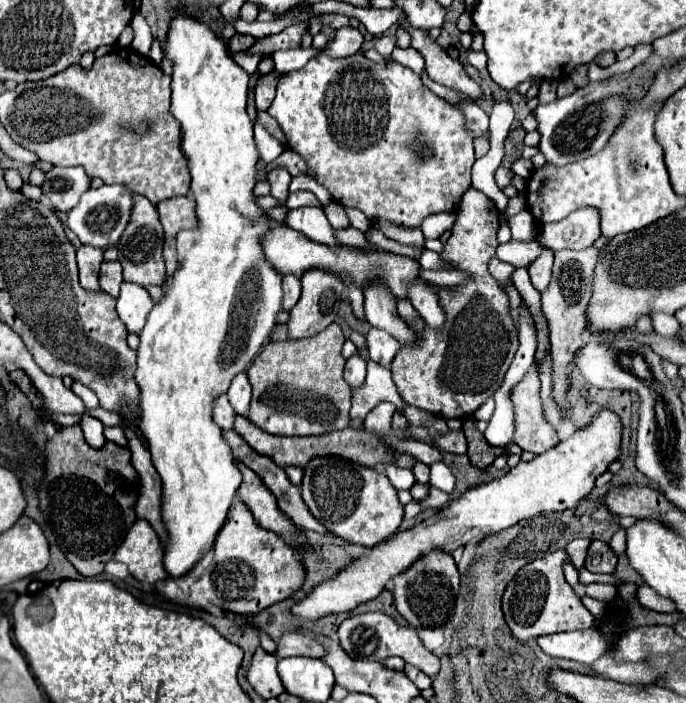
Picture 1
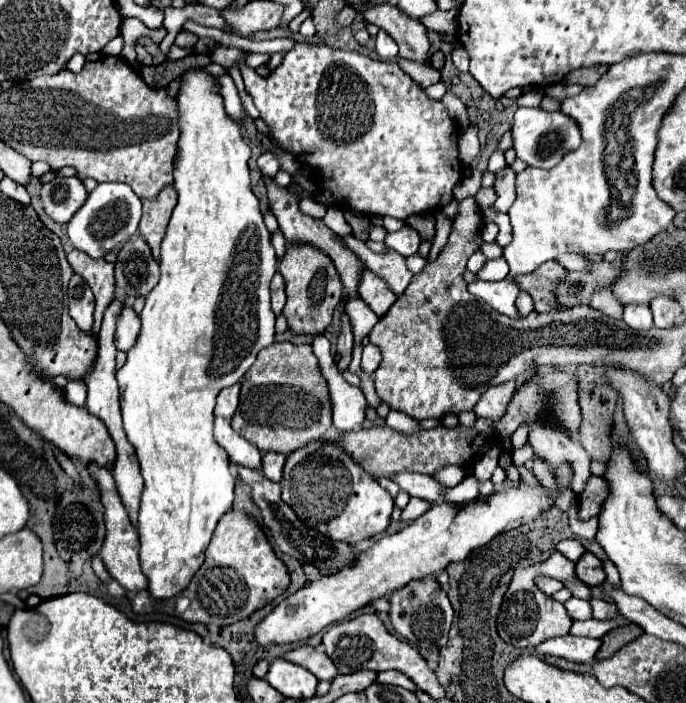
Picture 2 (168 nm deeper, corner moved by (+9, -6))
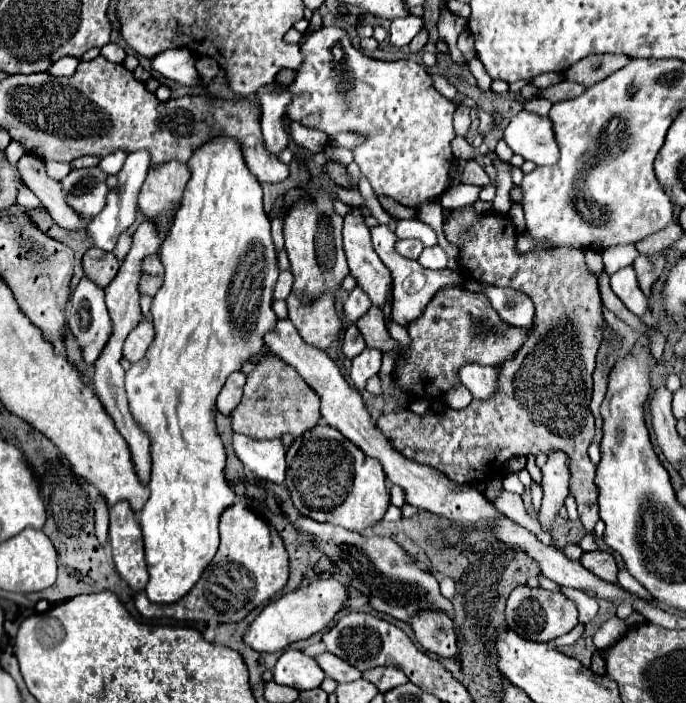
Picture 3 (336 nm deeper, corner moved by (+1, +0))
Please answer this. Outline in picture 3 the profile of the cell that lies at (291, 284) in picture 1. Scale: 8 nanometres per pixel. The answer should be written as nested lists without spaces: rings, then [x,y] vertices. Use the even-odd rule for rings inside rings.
[[[280,271],[280,277],[278,277],[278,283],[276,283],[276,289],[274,289],[274,299],[286,299],[292,291],[292,273],[290,271]]]

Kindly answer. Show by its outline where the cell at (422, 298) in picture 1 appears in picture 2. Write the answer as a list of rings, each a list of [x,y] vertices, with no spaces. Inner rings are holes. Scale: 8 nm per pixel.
[[[348,235],[344,237],[344,243],[376,273],[380,275],[388,285],[390,289],[396,293],[396,295],[402,295],[404,289],[408,287],[410,279],[412,279],[412,273],[410,269],[406,267],[406,257],[402,257],[400,253],[388,249],[384,253],[374,253],[372,249],[366,247],[366,243],[360,243],[356,237]]]

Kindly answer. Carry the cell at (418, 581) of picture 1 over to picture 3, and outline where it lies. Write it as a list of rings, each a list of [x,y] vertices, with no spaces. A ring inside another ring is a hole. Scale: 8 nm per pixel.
[[[420,611],[410,621],[412,631],[418,639],[418,643],[432,653],[438,653],[442,657],[456,657],[456,633],[454,623],[446,613],[436,611]]]

